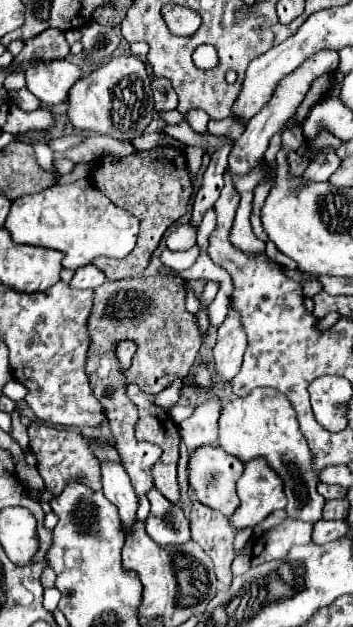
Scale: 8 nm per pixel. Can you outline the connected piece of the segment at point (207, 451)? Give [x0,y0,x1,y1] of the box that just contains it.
[188,446,244,516]

